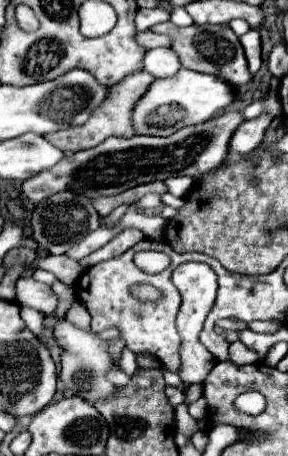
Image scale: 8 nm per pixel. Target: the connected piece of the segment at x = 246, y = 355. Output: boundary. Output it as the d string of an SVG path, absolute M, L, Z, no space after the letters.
M234 341L230 345L230 359L236 365L246 365L246 363L256 363L260 361L260 357L256 357L256 353L252 353L242 341Z

